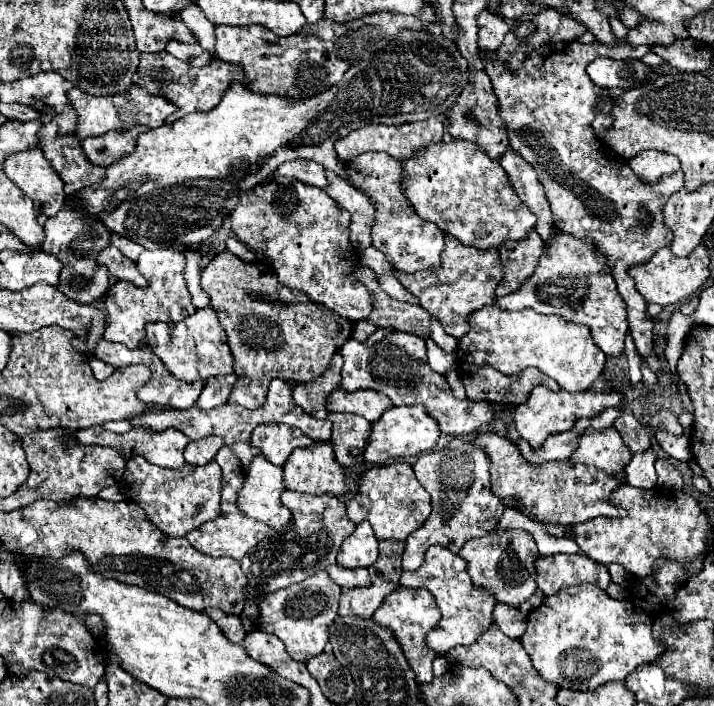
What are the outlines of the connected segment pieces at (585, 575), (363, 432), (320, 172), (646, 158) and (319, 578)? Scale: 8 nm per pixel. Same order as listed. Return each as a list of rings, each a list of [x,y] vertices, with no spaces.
[[[556,554],[556,556],[540,556],[536,560],[536,582],[538,588],[552,596],[562,586],[574,584],[594,584],[602,590],[610,584],[608,568],[592,558],[578,556],[578,554]]]
[[[328,414],[328,418],[332,420],[332,444],[334,444],[334,452],[336,452],[336,460],[342,466],[354,466],[356,462],[362,462],[362,454],[364,448],[370,440],[370,430],[372,424],[368,420],[364,420],[362,416],[356,414]]]
[[[292,160],[292,162],[284,162],[284,166],[280,166],[274,176],[296,176],[302,182],[310,184],[310,186],[318,186],[318,188],[328,188],[328,178],[326,178],[326,170],[324,166],[312,162],[312,160]]]
[[[658,150],[640,152],[636,154],[636,158],[630,158],[628,164],[646,182],[656,182],[662,174],[674,174],[680,170],[680,162],[676,156]]]
[[[320,570],[314,576],[306,578],[304,582],[292,584],[276,592],[266,592],[258,604],[256,626],[276,634],[284,642],[290,658],[306,662],[310,656],[324,652],[324,646],[328,642],[328,624],[338,614],[338,598],[340,598],[340,586],[332,582],[330,590],[328,572]]]

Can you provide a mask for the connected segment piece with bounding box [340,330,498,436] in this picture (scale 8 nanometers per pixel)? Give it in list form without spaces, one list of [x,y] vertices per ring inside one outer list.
[[[390,332],[374,346],[364,346],[350,338],[342,348],[344,368],[342,368],[342,384],[340,388],[354,392],[362,388],[378,390],[386,394],[394,406],[410,406],[410,404],[424,404],[428,414],[440,424],[444,434],[460,436],[478,430],[482,424],[490,424],[498,418],[494,406],[490,402],[474,402],[464,400],[460,402],[452,396],[452,388],[444,376],[432,372],[426,358],[426,344],[420,336],[408,332]]]

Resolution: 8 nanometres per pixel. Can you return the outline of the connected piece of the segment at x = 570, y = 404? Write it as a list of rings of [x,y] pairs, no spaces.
[[[536,386],[530,394],[530,398],[516,406],[514,410],[514,422],[516,422],[516,430],[522,438],[526,438],[530,442],[532,448],[540,448],[540,444],[546,440],[548,434],[554,432],[566,432],[572,430],[572,426],[580,420],[580,418],[596,418],[598,414],[602,414],[606,408],[622,408],[626,406],[626,398],[622,392],[578,392],[578,394],[570,394],[564,390],[550,390],[548,386]]]

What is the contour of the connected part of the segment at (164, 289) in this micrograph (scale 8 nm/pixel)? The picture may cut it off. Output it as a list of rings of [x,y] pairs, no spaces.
[[[160,248],[160,250],[144,250],[138,258],[138,270],[148,278],[148,288],[134,288],[132,282],[116,282],[110,286],[104,308],[106,308],[106,330],[104,338],[110,342],[122,342],[128,348],[138,348],[144,338],[144,326],[148,322],[180,322],[182,318],[196,312],[192,306],[190,292],[184,282],[184,266],[186,258],[176,248]]]

